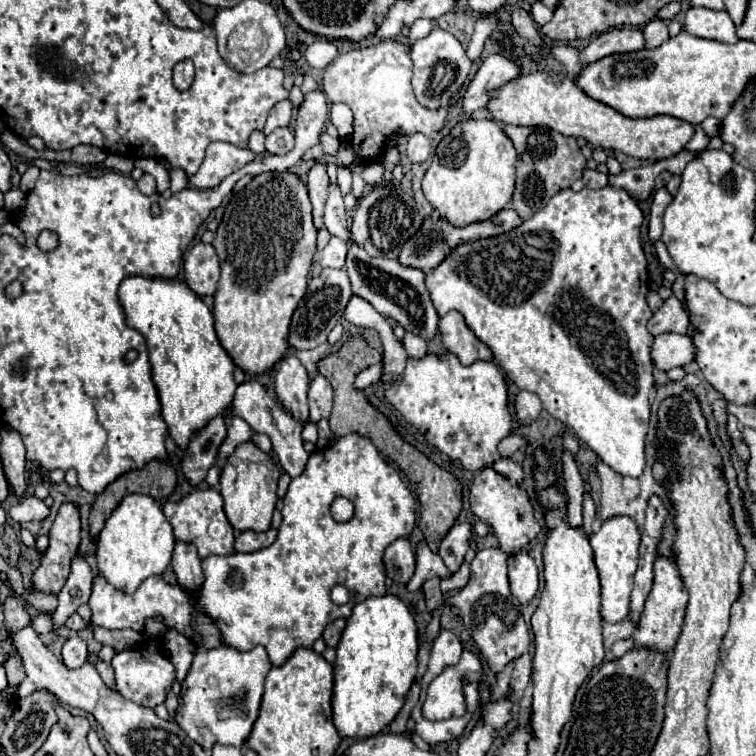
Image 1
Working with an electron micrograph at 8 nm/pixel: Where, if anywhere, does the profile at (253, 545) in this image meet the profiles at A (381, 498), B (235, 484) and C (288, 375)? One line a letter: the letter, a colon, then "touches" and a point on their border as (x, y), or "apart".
A: touches (262, 548)
B: touches (254, 531)
C: apart

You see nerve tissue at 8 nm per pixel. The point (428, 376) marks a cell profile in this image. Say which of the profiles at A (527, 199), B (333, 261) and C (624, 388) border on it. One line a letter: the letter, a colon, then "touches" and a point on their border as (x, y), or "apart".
A: apart
B: apart
C: touches (500, 369)

